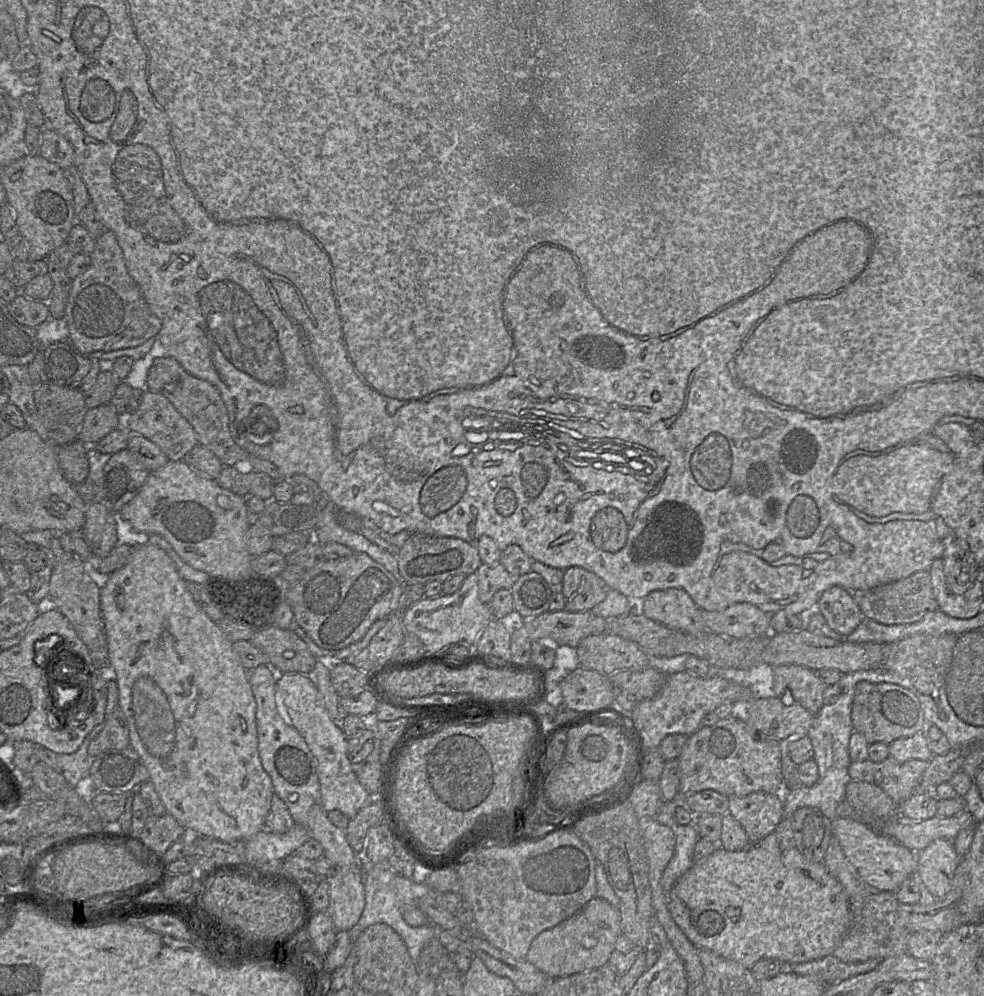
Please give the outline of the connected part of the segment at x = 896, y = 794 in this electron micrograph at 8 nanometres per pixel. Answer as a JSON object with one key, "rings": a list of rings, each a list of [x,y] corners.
{"rings":[[[887,758],[876,763],[867,759],[862,762],[851,762],[848,774],[851,780],[877,786],[899,806],[914,794],[914,787],[928,765],[929,761],[923,760],[896,763]]]}

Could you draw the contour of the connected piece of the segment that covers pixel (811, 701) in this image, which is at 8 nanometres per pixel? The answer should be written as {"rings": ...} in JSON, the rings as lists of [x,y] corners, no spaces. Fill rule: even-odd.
{"rings":[[[799,665],[774,667],[775,697],[793,699],[813,715],[816,715],[822,707],[826,687],[817,672],[809,668]]]}

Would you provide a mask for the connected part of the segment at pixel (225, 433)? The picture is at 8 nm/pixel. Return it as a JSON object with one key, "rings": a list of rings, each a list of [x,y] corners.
{"rings":[[[164,356],[164,357],[159,357],[159,358],[155,358],[153,360],[153,364],[151,365],[149,372],[148,372],[148,377],[147,377],[147,388],[148,390],[155,392],[155,393],[159,393],[162,394],[163,396],[165,396],[172,404],[173,406],[176,408],[176,410],[185,418],[187,419],[187,421],[192,425],[194,431],[196,432],[197,438],[198,438],[198,444],[201,446],[204,446],[205,448],[207,448],[208,450],[212,451],[217,458],[221,461],[221,463],[225,466],[234,466],[237,462],[242,462],[242,461],[246,461],[249,459],[249,457],[255,457],[255,456],[251,456],[246,450],[244,450],[242,447],[240,447],[232,438],[232,435],[230,433],[230,429],[229,429],[229,416],[228,416],[228,412],[227,412],[227,408],[224,404],[224,401],[221,397],[220,391],[210,382],[197,378],[191,374],[189,374],[183,367],[182,365],[177,362],[173,357],[171,356]]]}

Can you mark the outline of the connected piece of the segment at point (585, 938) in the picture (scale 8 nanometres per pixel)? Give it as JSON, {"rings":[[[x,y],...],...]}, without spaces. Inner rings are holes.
{"rings":[[[594,897],[571,917],[539,933],[530,944],[526,960],[552,979],[589,971],[607,965],[620,935],[618,910]]]}

